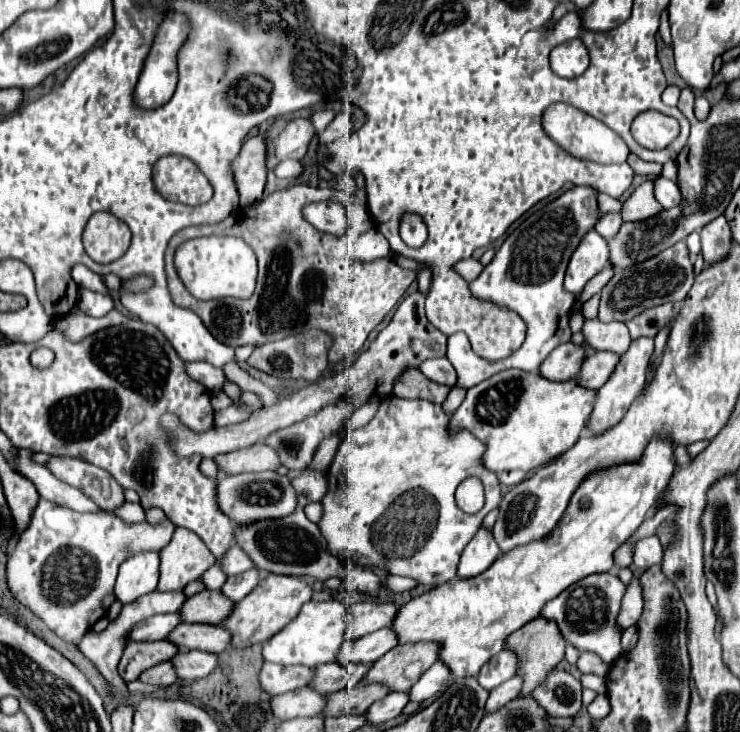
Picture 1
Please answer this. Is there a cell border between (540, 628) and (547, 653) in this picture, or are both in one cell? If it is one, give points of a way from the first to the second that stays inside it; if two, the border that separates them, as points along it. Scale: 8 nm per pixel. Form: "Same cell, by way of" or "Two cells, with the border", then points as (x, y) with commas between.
Same cell, by way of (545, 641)

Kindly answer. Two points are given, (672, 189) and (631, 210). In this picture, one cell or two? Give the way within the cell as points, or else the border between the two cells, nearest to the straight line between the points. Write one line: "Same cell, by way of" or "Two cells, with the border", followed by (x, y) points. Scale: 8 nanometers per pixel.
Two cells, with the border (652, 178), (655, 201), (658, 201), (658, 204), (662, 206), (663, 209)

